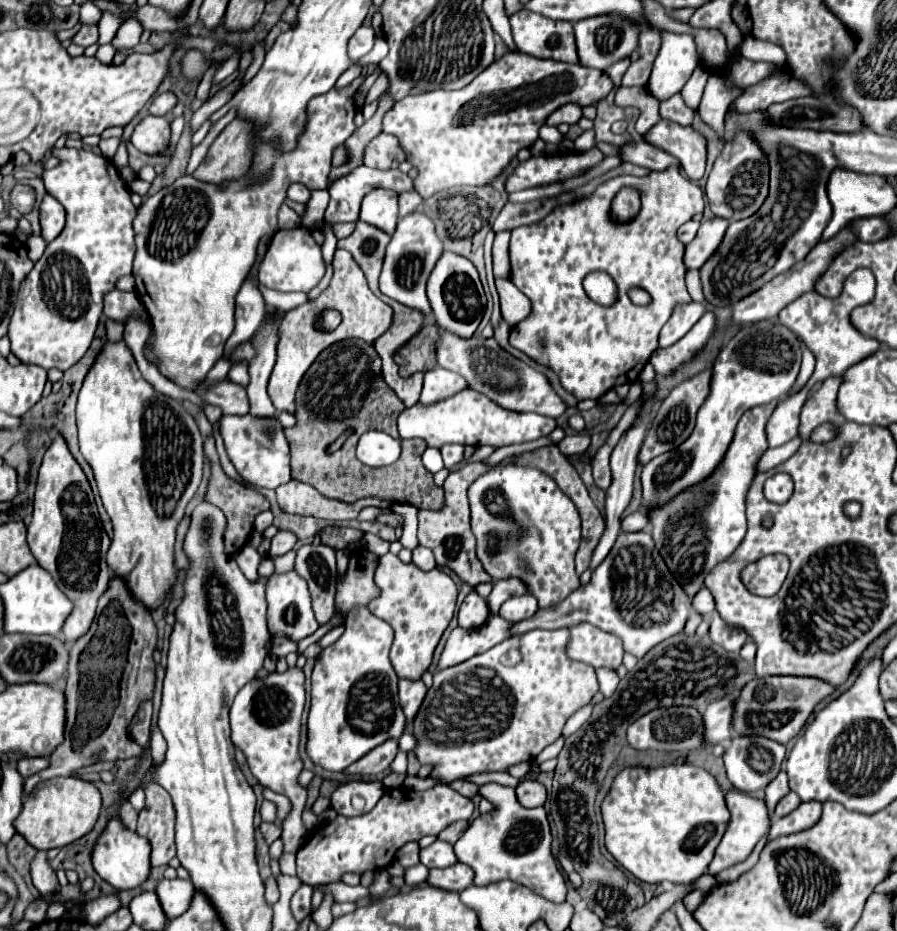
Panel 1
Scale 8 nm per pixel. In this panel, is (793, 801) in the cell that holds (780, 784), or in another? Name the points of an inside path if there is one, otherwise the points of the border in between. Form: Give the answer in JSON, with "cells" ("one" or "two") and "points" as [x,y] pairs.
{"cells":"two","points":[[775,818],[775,806],[781,798],[784,798],[792,791]]}

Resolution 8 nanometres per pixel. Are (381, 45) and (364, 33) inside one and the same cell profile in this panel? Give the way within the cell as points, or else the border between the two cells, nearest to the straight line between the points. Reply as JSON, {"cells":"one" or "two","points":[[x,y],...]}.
{"cells":"two","points":[[359,65],[360,60],[372,51],[374,46],[374,39],[376,36]]}

